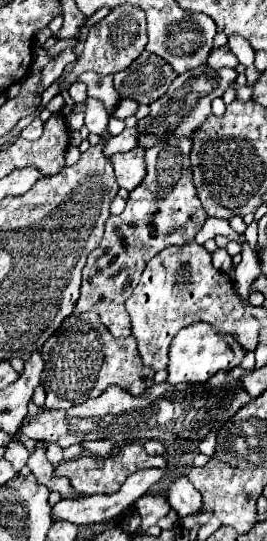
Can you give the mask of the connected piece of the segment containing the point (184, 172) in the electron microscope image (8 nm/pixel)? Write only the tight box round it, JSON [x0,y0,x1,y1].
[77,137,207,337]

